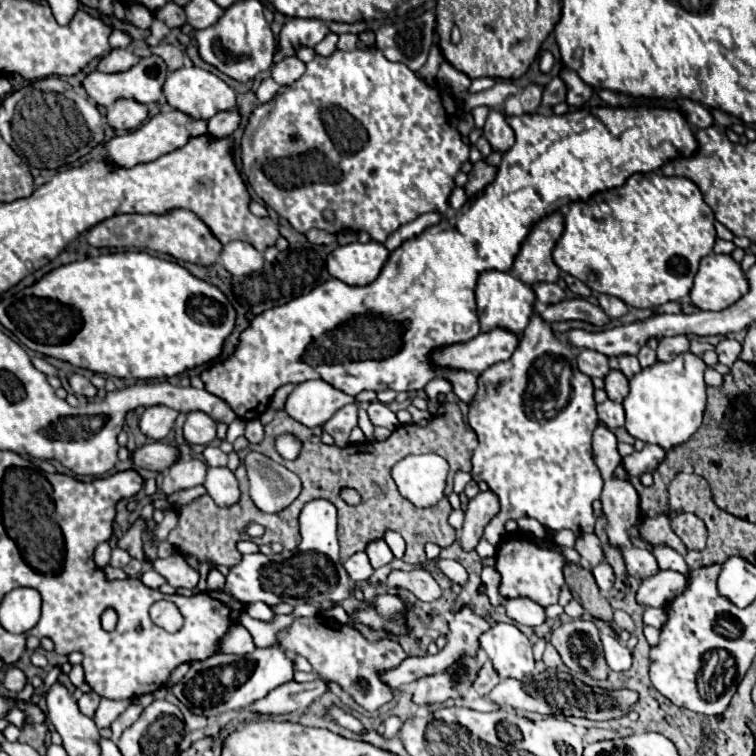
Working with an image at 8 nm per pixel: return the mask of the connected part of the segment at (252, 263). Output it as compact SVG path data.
M229 242L223 246L221 262L233 276L247 276L259 272L265 260L263 254L249 242Z

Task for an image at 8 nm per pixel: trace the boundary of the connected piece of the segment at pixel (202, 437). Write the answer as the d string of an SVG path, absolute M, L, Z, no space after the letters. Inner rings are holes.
M189 412L185 426L183 426L183 436L189 444L203 444L207 446L209 442L215 440L215 420L209 418L205 412Z

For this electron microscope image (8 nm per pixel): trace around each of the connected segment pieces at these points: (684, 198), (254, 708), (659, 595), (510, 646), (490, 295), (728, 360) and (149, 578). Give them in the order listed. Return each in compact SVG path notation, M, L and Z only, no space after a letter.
M659 172L633 174L619 188L593 194L585 202L573 202L567 206L563 218L565 230L553 250L553 262L591 290L611 294L627 306L641 310L687 298L699 262L713 250L717 238L713 210L705 204L699 188L689 178L663 176Z
M317 678L313 682L303 682L303 684L297 684L291 680L271 690L271 694L261 698L259 702L249 704L249 710L257 714L273 714L273 716L303 712L311 702L321 698L325 690L327 690L325 678Z
M659 570L655 576L643 580L635 592L635 602L651 608L667 608L687 586L687 576L673 570Z
M497 622L481 638L481 648L493 662L495 672L501 678L525 678L533 672L535 660L531 642L513 624Z
M489 270L479 276L477 282L477 314L481 322L481 332L487 330L507 330L507 332L523 332L527 322L531 320L531 314L535 312L535 292L531 286L525 286L519 278L513 278L509 272L499 272L499 270Z
M725 338L715 346L715 352L717 352L717 358L719 358L721 364L731 366L741 354L741 344L737 340L733 340L733 338Z
M147 570L147 572L143 572L139 580L141 580L141 582L143 582L147 588L155 588L155 590L157 590L157 588L161 588L161 586L165 584L165 580L163 580L163 578L161 578L157 572L153 574L153 570Z

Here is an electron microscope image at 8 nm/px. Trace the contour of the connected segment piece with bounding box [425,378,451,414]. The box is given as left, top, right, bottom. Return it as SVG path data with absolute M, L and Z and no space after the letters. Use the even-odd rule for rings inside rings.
M435 378L425 386L425 392L427 392L427 398L429 398L429 412L435 414L435 410L437 410L437 394L441 394L441 392L449 394L451 392L451 382L447 382L443 378Z

